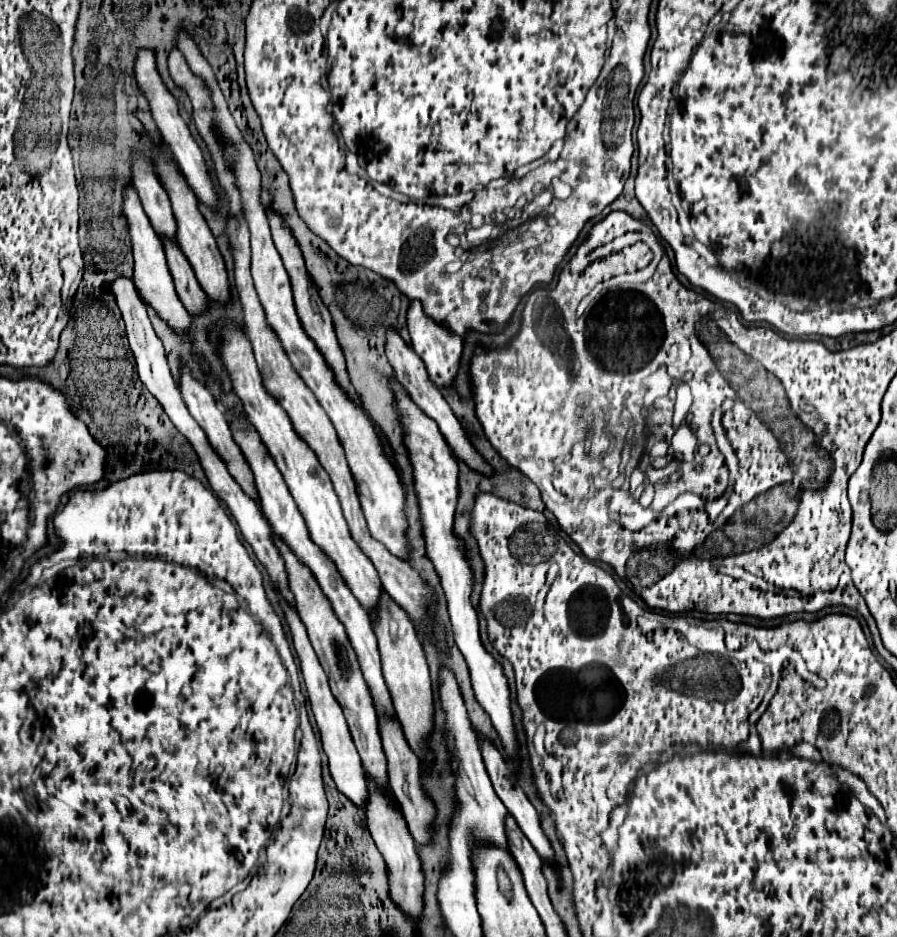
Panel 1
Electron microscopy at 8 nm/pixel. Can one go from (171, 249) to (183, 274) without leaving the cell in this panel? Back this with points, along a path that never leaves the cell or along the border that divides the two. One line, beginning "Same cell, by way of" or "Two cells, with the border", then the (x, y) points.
Same cell, by way of (174, 262)

